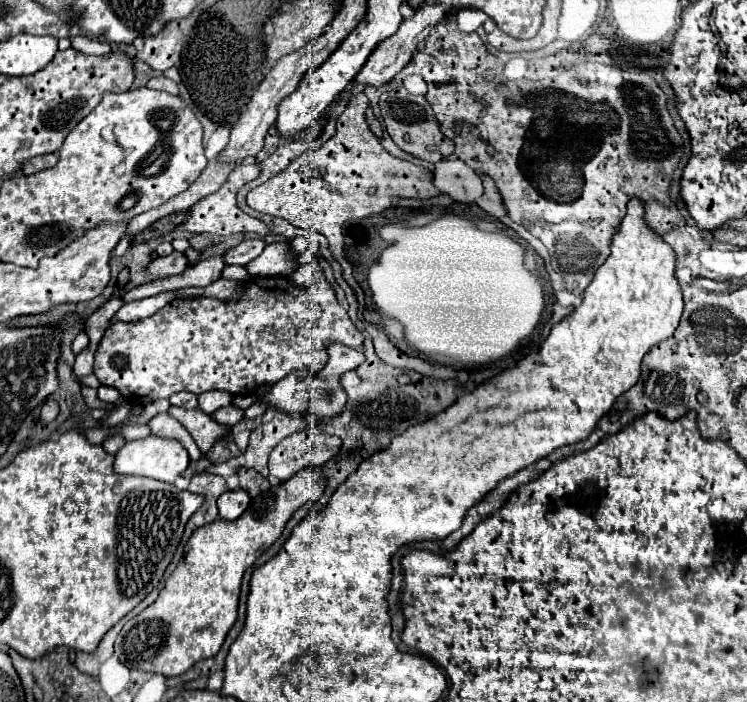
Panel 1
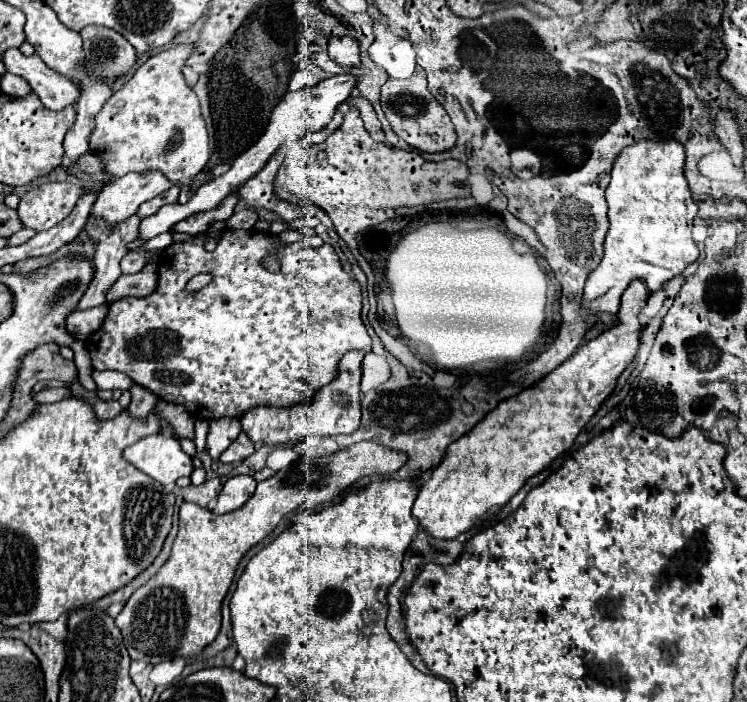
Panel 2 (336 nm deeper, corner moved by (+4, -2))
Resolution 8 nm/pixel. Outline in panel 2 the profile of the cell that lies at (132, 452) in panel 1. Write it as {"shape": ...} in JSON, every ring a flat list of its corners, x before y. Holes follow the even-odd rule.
{"shape":[[152,434,138,440,124,450,124,458,164,486,174,484,180,476,190,476,194,470,192,458,182,452,170,434]]}

